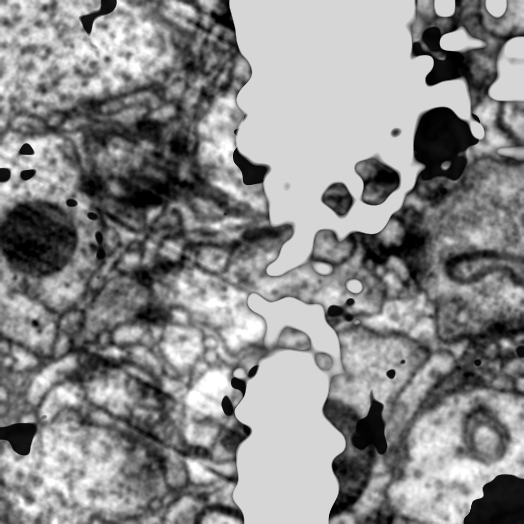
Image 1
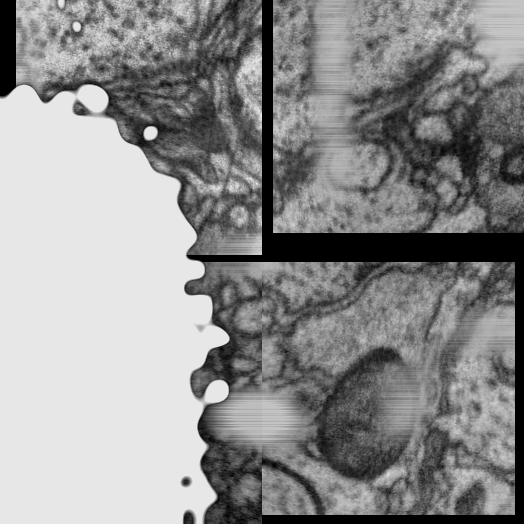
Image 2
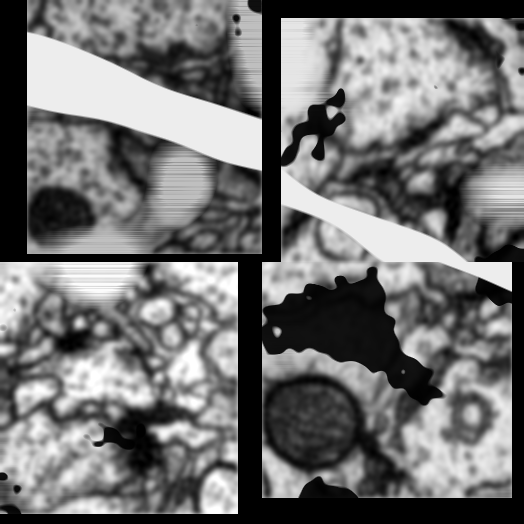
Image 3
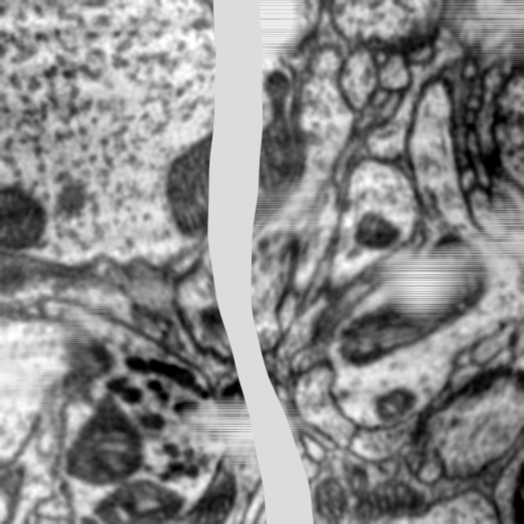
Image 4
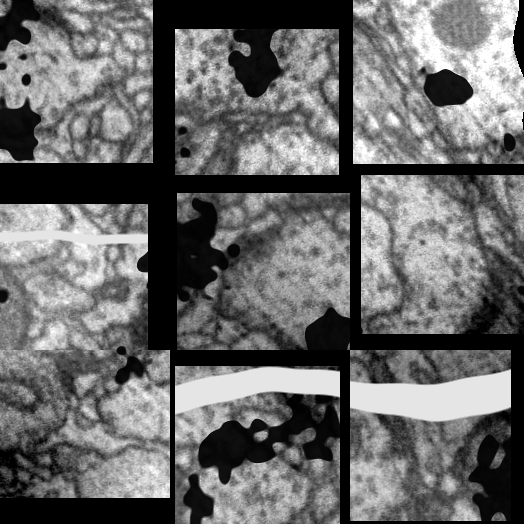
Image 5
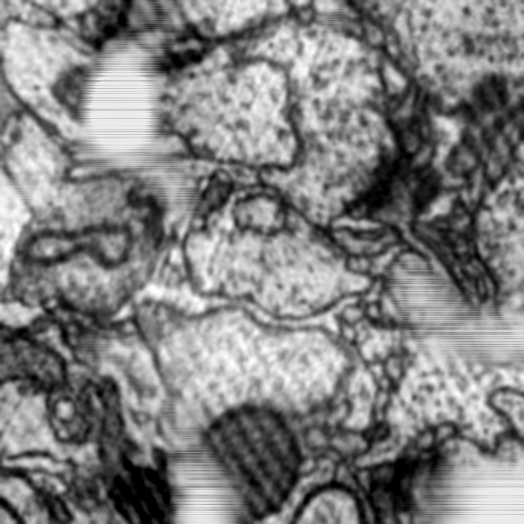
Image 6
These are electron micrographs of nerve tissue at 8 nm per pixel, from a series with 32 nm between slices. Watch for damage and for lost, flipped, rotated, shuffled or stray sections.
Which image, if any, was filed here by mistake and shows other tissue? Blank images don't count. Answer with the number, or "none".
4

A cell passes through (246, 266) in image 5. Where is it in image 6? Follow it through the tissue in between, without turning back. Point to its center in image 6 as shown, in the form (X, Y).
(230, 110)

